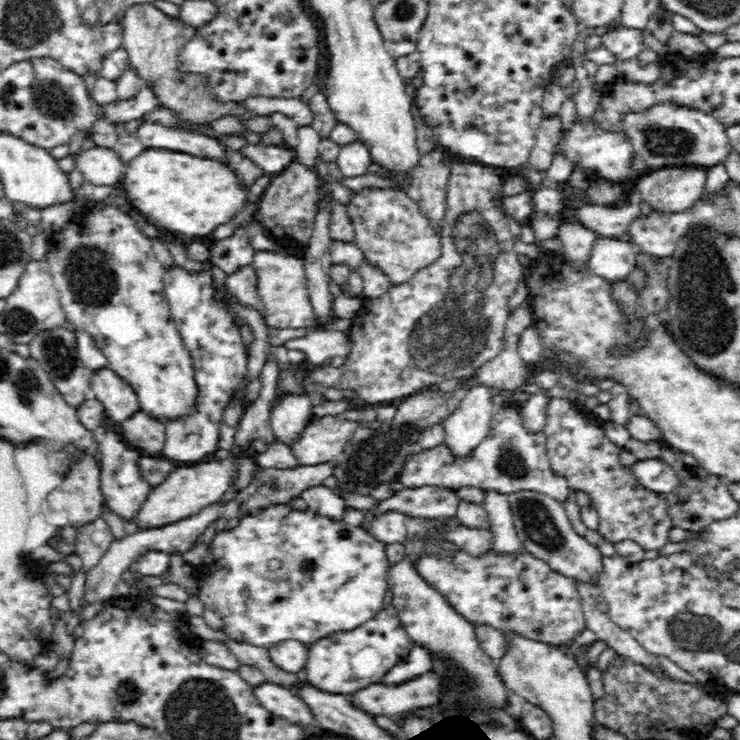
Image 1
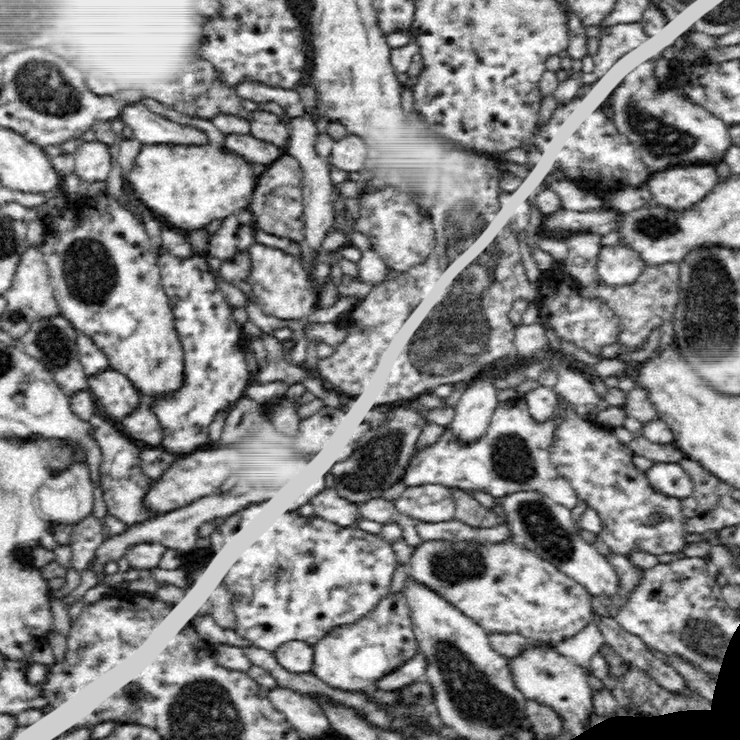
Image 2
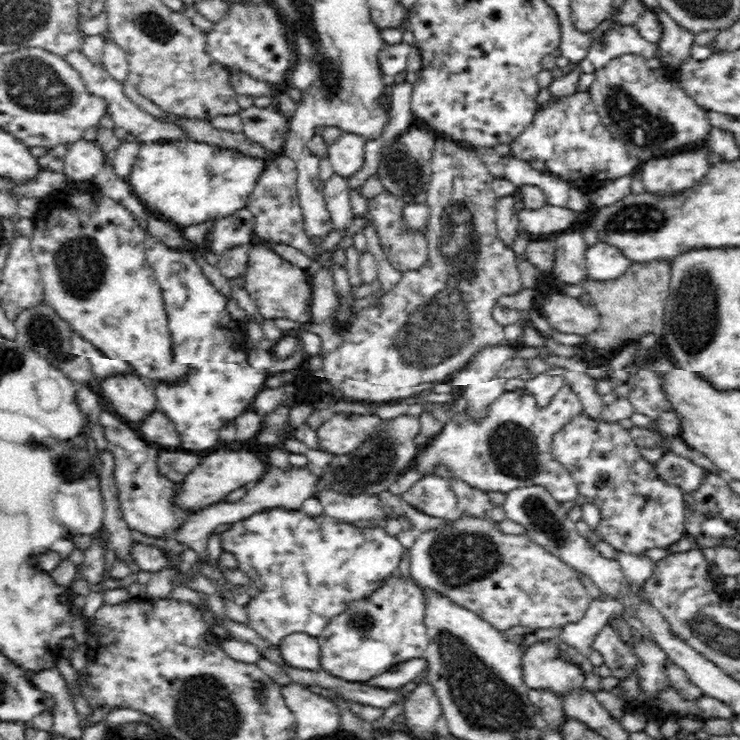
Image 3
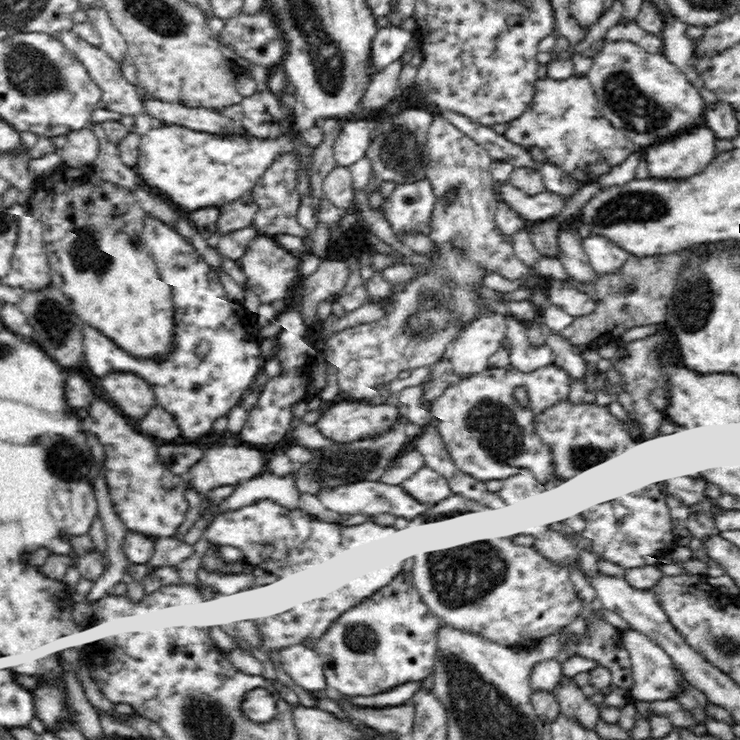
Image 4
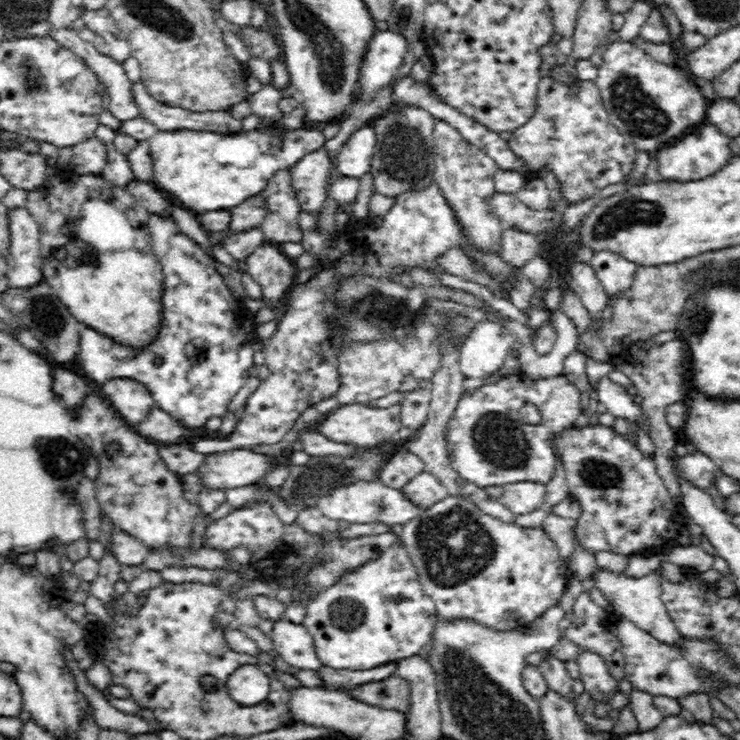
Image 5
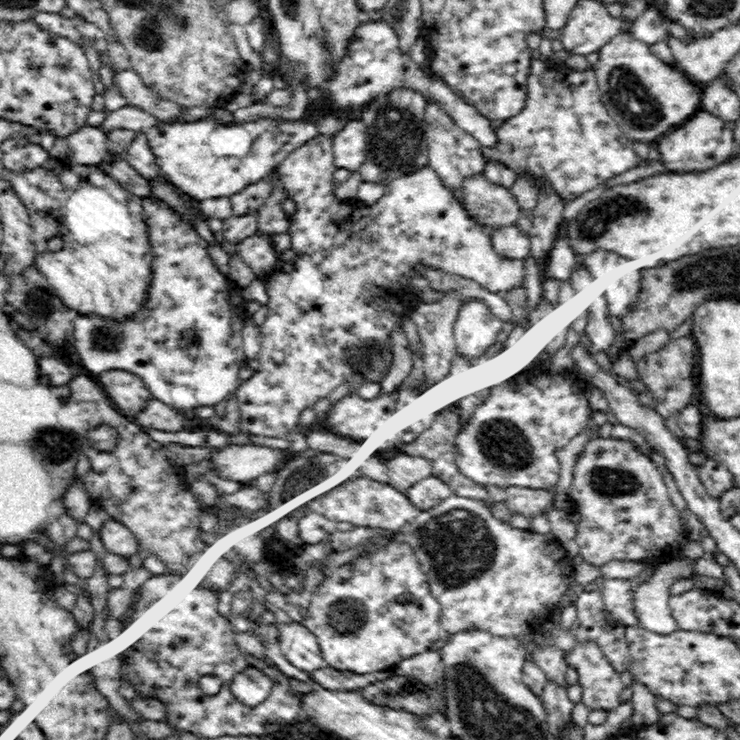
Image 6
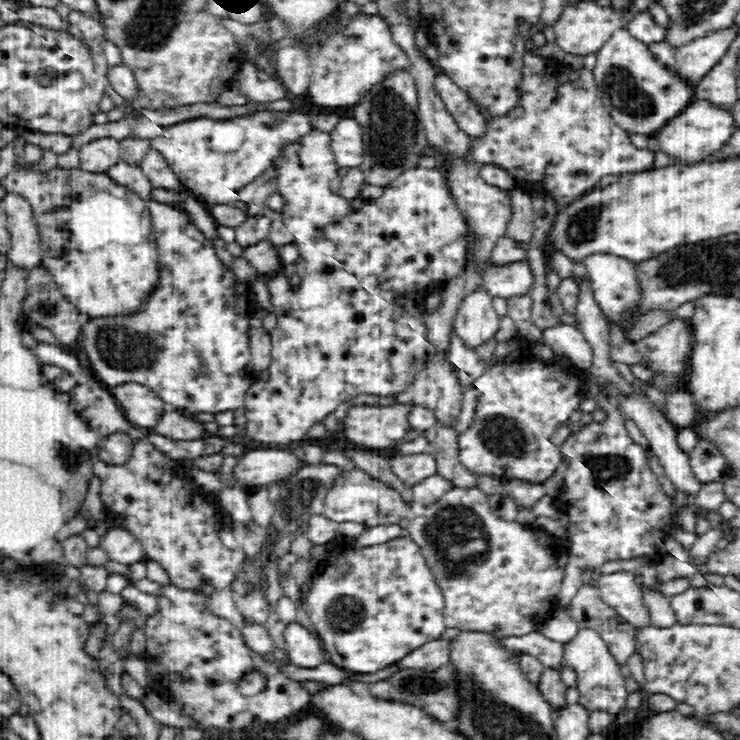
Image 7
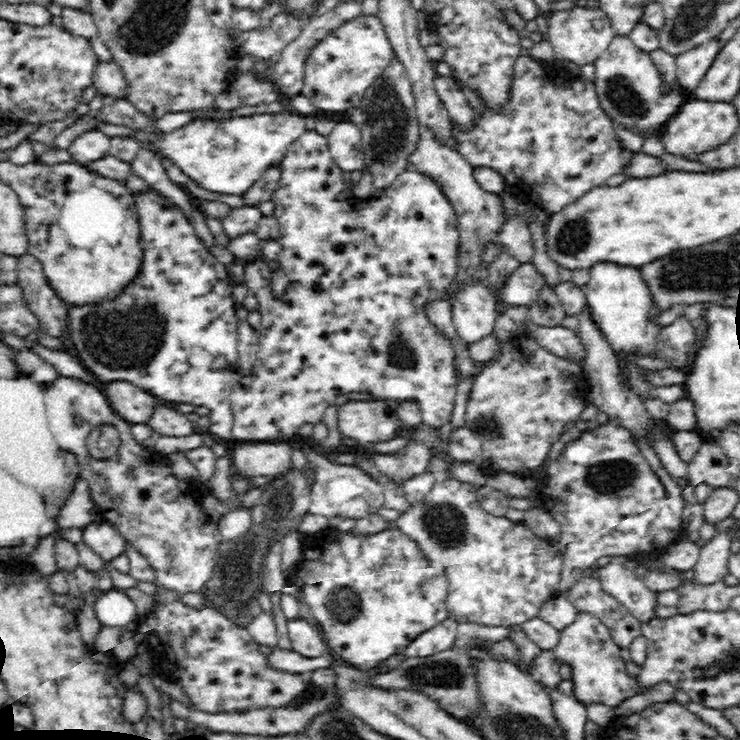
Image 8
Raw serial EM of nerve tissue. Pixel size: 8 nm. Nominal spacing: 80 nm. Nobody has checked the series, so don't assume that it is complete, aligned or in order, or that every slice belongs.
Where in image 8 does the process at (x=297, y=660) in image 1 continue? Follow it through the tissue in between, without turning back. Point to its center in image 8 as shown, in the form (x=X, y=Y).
(x=305, y=639)

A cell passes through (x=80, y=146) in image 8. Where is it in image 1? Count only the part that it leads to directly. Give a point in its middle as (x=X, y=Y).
(x=100, y=167)

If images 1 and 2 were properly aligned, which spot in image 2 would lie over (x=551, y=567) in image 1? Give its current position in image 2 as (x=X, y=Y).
(x=556, y=572)

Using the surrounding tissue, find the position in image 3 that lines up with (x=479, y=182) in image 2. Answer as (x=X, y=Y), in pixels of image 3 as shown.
(x=475, y=185)

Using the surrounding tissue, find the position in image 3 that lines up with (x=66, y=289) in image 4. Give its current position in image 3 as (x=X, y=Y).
(x=55, y=295)

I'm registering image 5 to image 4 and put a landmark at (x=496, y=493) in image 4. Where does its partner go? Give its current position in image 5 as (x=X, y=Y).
(x=494, y=503)

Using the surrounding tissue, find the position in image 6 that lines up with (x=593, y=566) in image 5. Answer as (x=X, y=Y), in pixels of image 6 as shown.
(x=598, y=573)

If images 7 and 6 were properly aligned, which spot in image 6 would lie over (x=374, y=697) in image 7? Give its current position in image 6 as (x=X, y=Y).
(x=372, y=697)

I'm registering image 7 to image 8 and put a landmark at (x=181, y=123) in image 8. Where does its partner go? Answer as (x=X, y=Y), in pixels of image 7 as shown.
(x=181, y=116)

